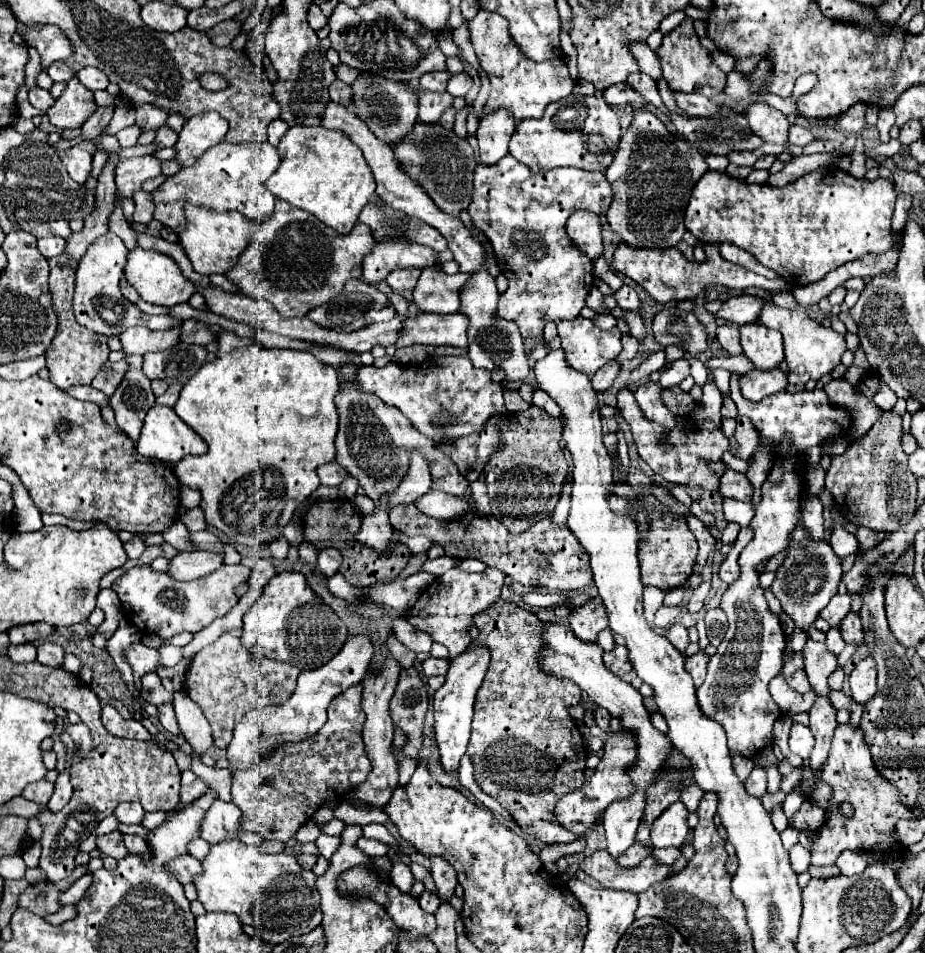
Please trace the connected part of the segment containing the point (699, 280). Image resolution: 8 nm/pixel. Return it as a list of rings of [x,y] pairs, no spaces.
[[[705,245],[705,261],[695,263],[687,261],[683,253],[677,247],[663,249],[663,251],[651,251],[651,249],[633,249],[633,247],[617,247],[615,257],[613,257],[613,269],[631,277],[637,281],[657,303],[667,305],[667,303],[679,303],[685,299],[695,299],[701,291],[713,285],[723,285],[729,289],[747,289],[747,287],[761,287],[765,291],[785,291],[789,285],[777,277],[777,279],[767,279],[761,275],[755,275],[749,269],[743,269],[739,265],[733,265],[719,255],[719,245]]]

